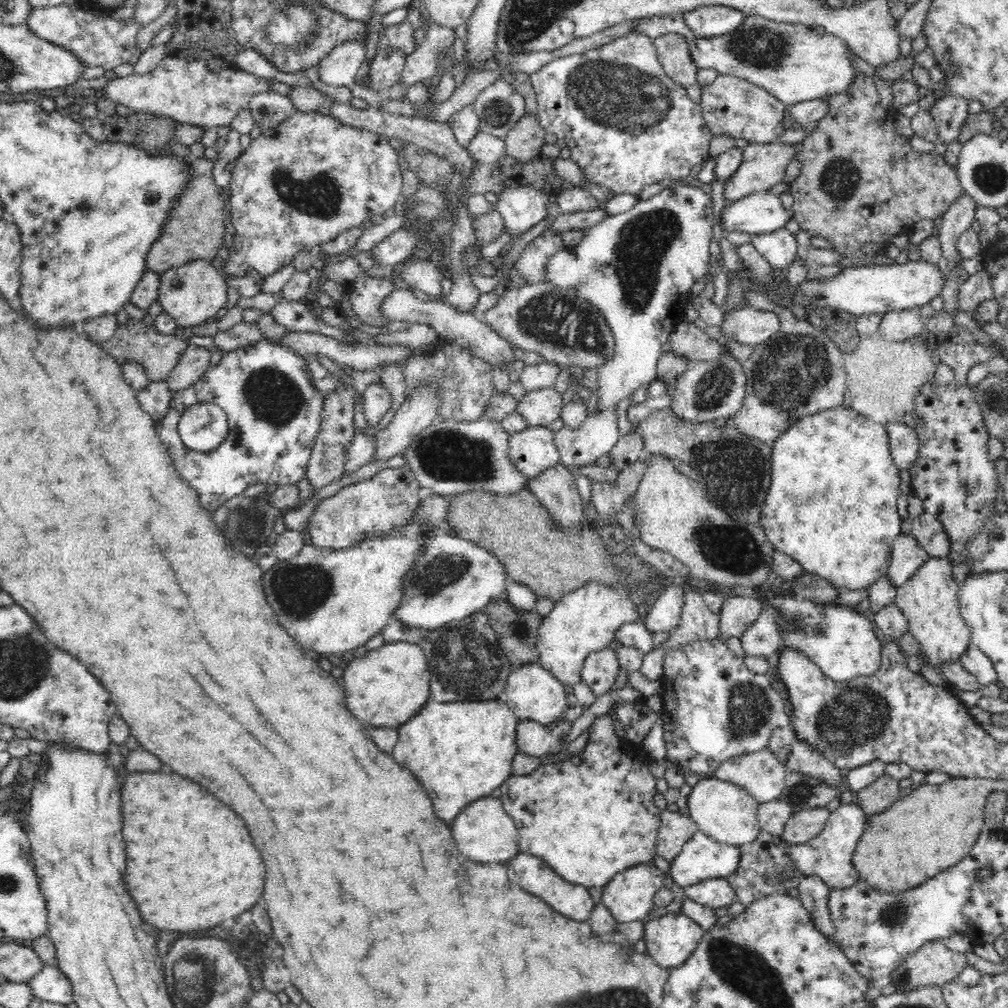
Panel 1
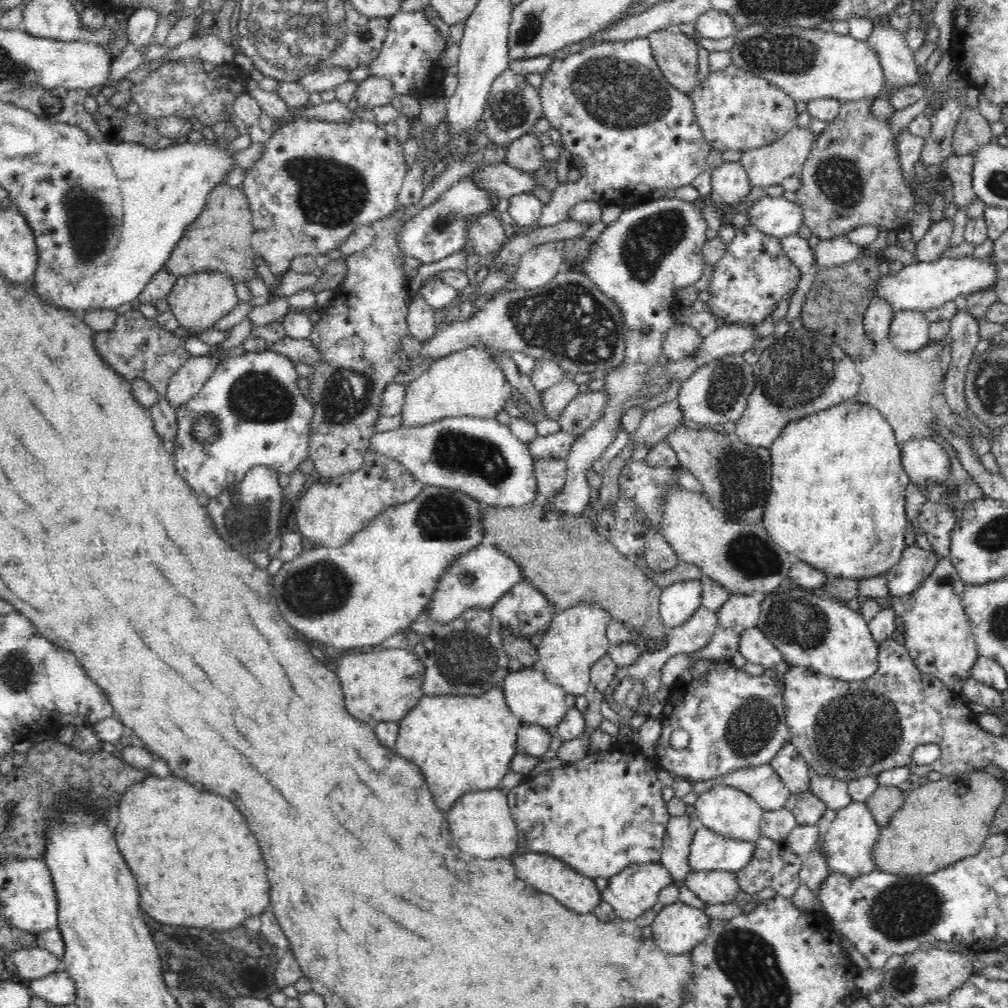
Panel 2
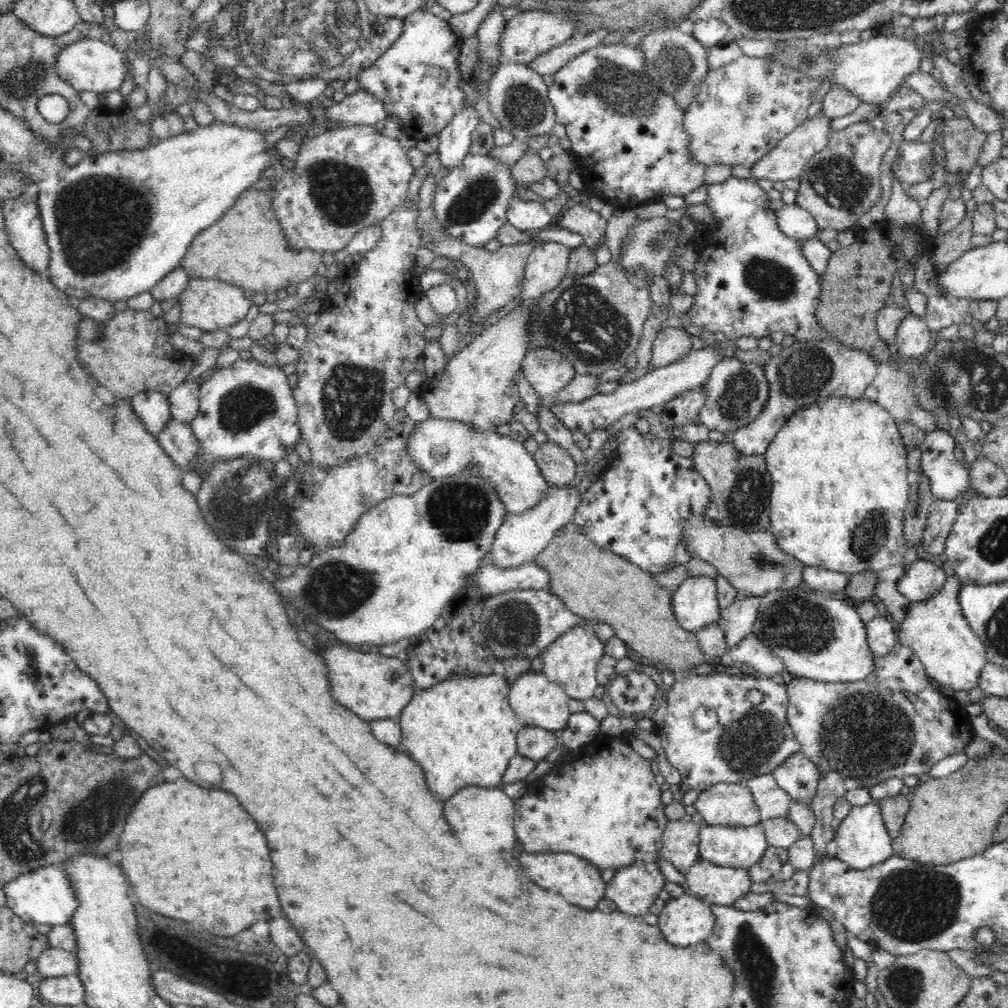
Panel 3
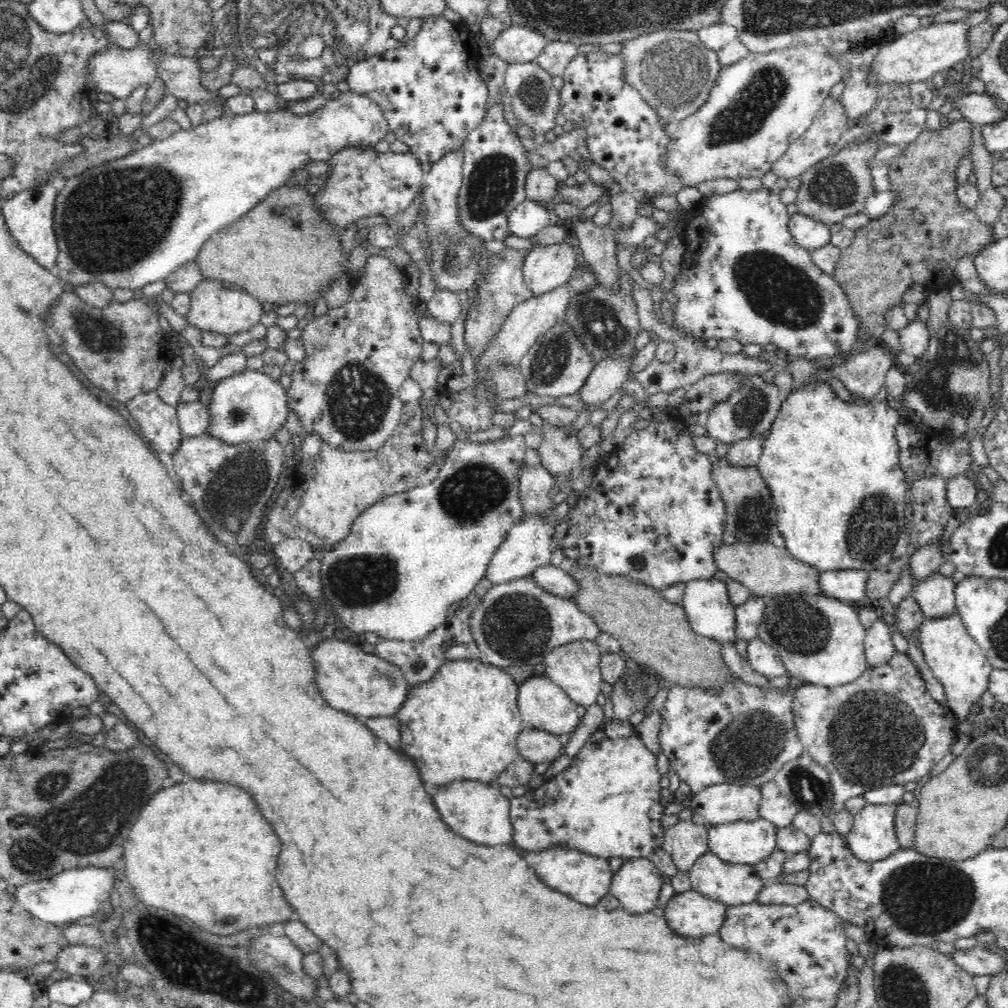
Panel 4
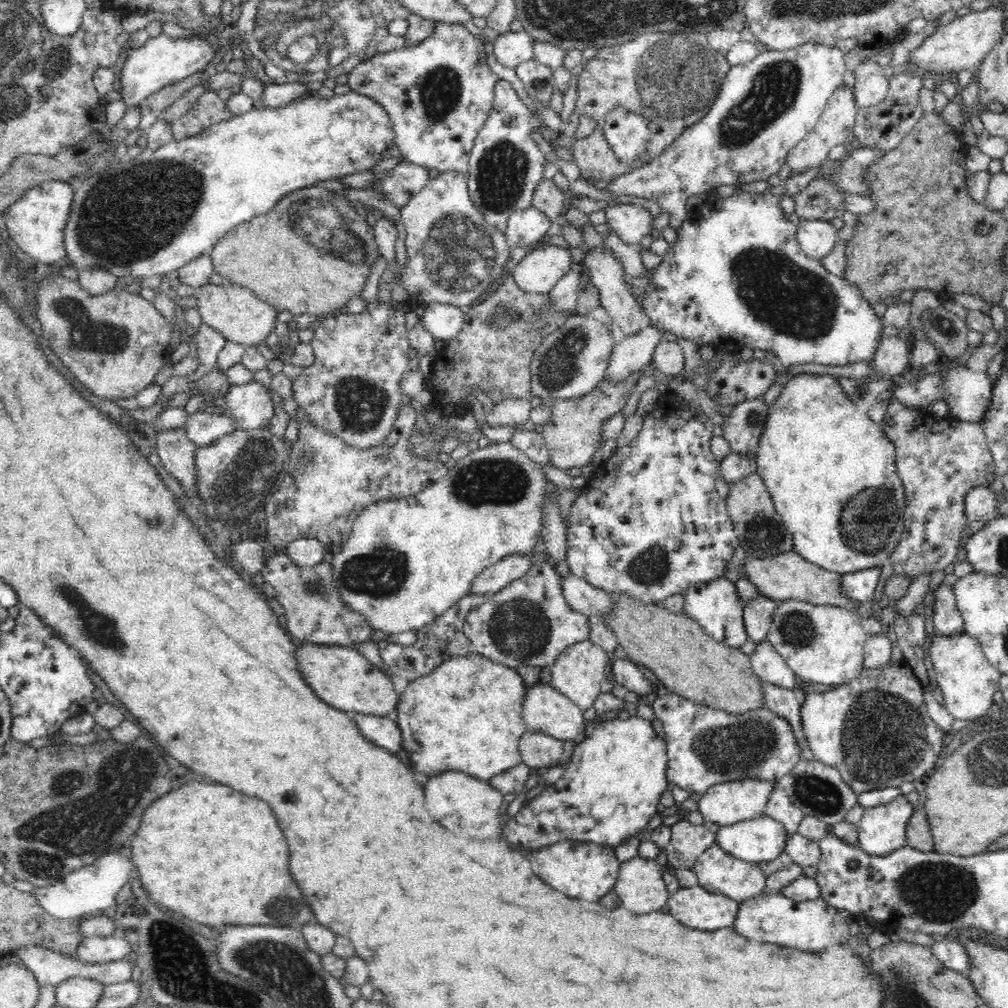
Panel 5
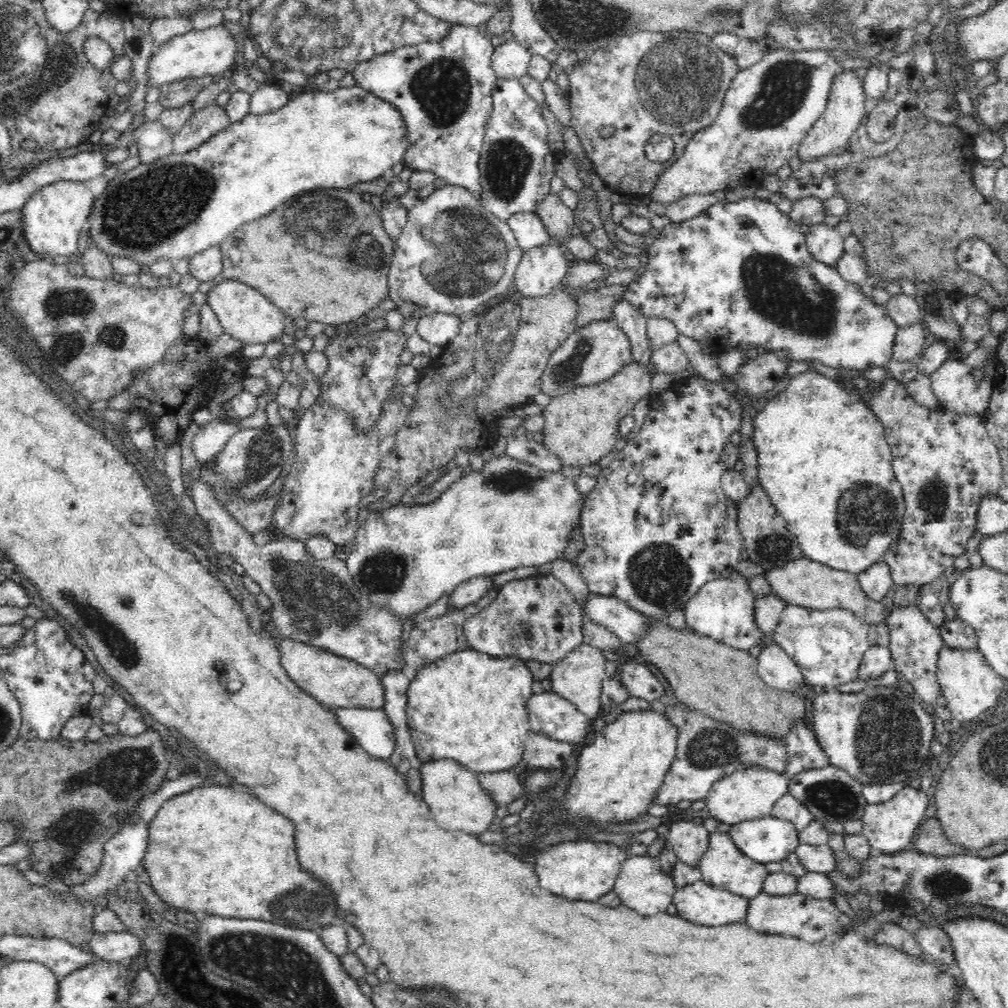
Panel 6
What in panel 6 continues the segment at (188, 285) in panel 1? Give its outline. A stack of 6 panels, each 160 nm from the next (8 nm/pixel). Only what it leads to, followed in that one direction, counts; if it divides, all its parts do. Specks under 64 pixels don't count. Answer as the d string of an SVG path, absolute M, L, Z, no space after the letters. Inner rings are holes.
M223 279L220 284L208 286L207 294L207 301L218 315L223 331L244 341L244 344L266 344L282 336L287 314L254 287L239 280Z

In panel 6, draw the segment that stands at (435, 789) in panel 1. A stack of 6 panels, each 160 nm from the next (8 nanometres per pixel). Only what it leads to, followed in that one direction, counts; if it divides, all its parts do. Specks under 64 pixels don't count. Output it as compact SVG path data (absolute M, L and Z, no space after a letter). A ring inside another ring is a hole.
M470 647L426 664L407 692L406 713L418 759L451 758L475 773L522 765L526 740L532 733L527 702L536 685L521 658L493 657Z

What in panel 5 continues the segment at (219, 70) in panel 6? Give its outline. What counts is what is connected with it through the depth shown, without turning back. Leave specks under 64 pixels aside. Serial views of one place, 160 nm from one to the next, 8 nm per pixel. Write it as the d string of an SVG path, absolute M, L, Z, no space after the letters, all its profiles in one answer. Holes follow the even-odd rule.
M162 34L158 38L149 38L144 46L134 45L120 74L120 86L122 87L122 100L126 107L140 105L154 92L173 83L184 81L197 73L203 73L206 66L215 59L218 44L209 37L200 35L189 38L172 39Z

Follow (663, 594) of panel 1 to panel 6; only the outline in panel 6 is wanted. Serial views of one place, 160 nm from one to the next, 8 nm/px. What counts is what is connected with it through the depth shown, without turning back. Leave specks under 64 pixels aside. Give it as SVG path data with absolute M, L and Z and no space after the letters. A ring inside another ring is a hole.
M733 571L727 578L712 580L702 586L698 594L687 603L683 610L687 628L732 648L748 651L768 640L756 622L756 600L750 588L750 579Z

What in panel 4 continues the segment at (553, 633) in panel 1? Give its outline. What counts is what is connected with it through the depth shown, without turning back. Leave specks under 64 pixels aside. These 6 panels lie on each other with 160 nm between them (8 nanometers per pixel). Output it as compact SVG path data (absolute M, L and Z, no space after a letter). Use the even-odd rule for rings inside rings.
M595 641L569 642L564 646L558 646L552 650L543 663L546 667L545 676L554 684L558 685L572 702L588 708L596 702L600 694L600 684L602 684L602 661L603 652Z

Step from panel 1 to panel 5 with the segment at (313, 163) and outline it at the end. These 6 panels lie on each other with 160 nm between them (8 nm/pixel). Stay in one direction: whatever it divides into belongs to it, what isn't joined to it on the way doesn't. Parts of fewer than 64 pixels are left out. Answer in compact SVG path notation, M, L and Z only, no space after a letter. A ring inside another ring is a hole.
M402 160L369 189L384 192L389 200L402 208L422 191L429 180L427 168Z

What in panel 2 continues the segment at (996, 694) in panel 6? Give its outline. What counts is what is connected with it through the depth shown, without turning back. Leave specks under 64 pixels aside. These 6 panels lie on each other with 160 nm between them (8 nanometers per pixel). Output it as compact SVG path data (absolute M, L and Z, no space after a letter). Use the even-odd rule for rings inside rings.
M950 556L939 559L936 569L930 578L926 578L913 594L906 597L894 597L888 599L896 616L901 616L904 622L904 645L913 658L916 667L924 674L930 674L938 678L952 692L961 692L962 684L966 683L972 675L975 663L980 655L973 635L973 628L968 615L965 614L962 605L962 596L965 590L965 582L961 580L958 570L952 565Z

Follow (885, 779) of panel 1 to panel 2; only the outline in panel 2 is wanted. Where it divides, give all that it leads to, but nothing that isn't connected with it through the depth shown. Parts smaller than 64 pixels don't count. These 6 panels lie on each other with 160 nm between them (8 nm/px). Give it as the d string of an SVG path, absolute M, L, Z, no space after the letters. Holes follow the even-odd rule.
M879 786L876 792L865 800L881 828L888 826L897 811L902 809L907 795L904 793L906 792L900 790L899 787Z

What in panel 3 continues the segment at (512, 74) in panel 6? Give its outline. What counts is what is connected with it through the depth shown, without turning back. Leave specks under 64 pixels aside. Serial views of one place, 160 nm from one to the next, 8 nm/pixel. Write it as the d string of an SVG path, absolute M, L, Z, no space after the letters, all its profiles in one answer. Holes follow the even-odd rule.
M528 10L528 12L517 14L506 22L499 38L502 61L530 65L530 62L533 62L540 54L571 37L573 28L573 20L565 18L563 14L558 16L543 10Z

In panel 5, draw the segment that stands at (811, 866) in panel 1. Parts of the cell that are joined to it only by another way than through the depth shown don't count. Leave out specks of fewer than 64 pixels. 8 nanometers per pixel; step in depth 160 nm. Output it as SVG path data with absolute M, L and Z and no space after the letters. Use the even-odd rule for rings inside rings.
M904 793L892 802L865 809L857 824L857 846L875 855L887 855L906 846L906 828L915 812Z

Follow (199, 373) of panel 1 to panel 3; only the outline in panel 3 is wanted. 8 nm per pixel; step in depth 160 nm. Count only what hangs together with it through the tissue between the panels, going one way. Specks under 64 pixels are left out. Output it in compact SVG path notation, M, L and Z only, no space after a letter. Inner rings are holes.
M184 380L178 388L168 395L172 416L182 424L192 424L200 412L199 388L197 380Z

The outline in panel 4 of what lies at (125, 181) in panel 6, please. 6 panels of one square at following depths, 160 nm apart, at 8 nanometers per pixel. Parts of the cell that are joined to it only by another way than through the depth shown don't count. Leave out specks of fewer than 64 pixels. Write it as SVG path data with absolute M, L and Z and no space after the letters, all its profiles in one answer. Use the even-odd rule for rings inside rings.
M349 91L346 94L341 94L337 100L328 98L322 108L318 108L312 114L294 114L294 112L289 112L288 106L282 106L278 110L271 111L270 113L260 111L244 115L231 115L228 113L201 126L192 127L190 130L181 129L176 134L170 136L170 138L166 138L166 140L156 140L145 147L139 146L136 150L132 150L130 154L124 156L124 158L117 158L116 160L106 162L106 164L92 166L84 174L67 180L65 188L60 190L60 195L56 203L54 226L59 246L57 262L59 277L62 282L72 284L74 288L75 286L86 284L93 280L100 280L112 287L112 290L116 288L134 290L136 288L142 288L147 284L164 280L175 270L178 270L180 266L184 266L186 262L196 260L202 247L210 240L210 237L220 232L225 226L233 222L238 222L241 218L246 217L246 214L249 214L254 208L262 202L265 202L273 193L283 188L286 182L290 182L296 176L298 170L304 170L306 166L310 166L314 162L328 163L340 150L344 150L345 148L374 149L374 146L380 140L384 140L388 136L390 128L382 110L376 103L371 102L371 99L366 96Z

